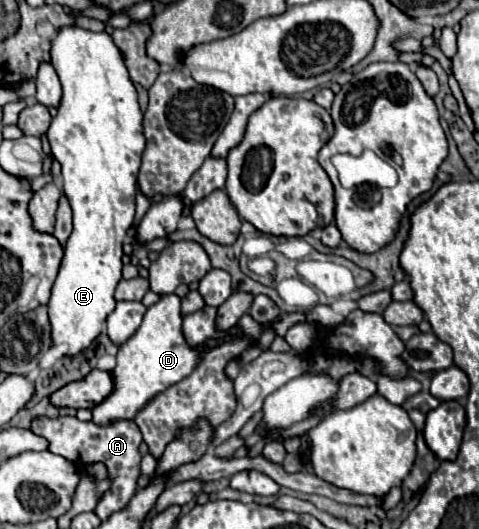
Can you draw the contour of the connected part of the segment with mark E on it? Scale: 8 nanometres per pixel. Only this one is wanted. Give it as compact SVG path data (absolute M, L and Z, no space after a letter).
M61 26L51 42L51 64L59 74L63 98L59 112L47 132L51 152L63 170L63 192L73 208L73 232L65 246L59 276L51 290L49 318L53 326L53 344L65 342L69 356L89 348L101 332L101 324L115 310L115 286L121 280L123 240L135 220L135 182L143 152L143 128L137 92L119 48L107 32L89 32L79 26Z

